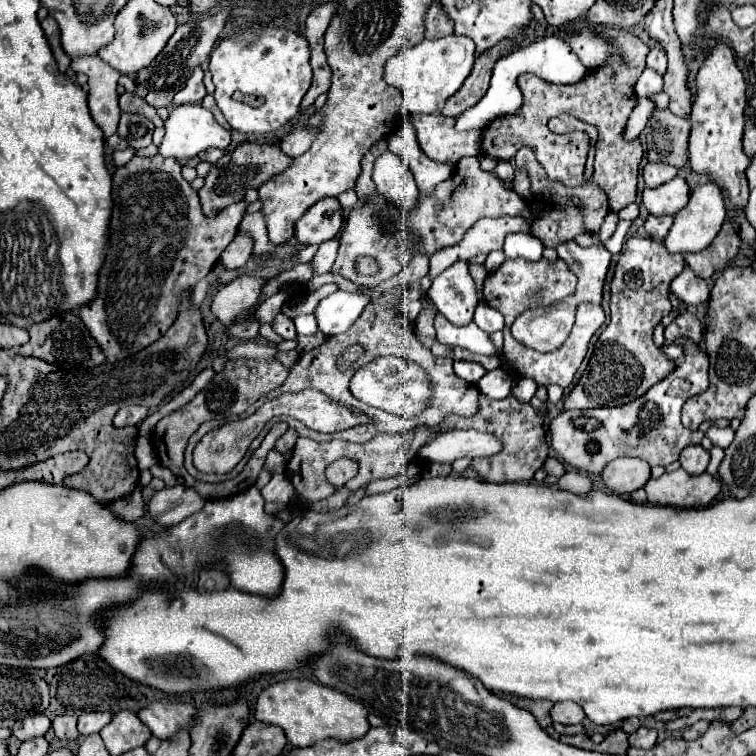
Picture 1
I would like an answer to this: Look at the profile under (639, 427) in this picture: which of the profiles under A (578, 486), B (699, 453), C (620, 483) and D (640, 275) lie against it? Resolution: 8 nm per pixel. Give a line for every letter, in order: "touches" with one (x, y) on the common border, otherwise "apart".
A: touches (581, 472)
B: touches (686, 447)
C: touches (626, 456)
D: touches (627, 402)

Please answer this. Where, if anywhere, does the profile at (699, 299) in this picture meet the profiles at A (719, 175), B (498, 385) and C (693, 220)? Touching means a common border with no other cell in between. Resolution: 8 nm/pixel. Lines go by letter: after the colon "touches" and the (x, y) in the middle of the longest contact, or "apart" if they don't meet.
A: apart
B: apart
C: apart

